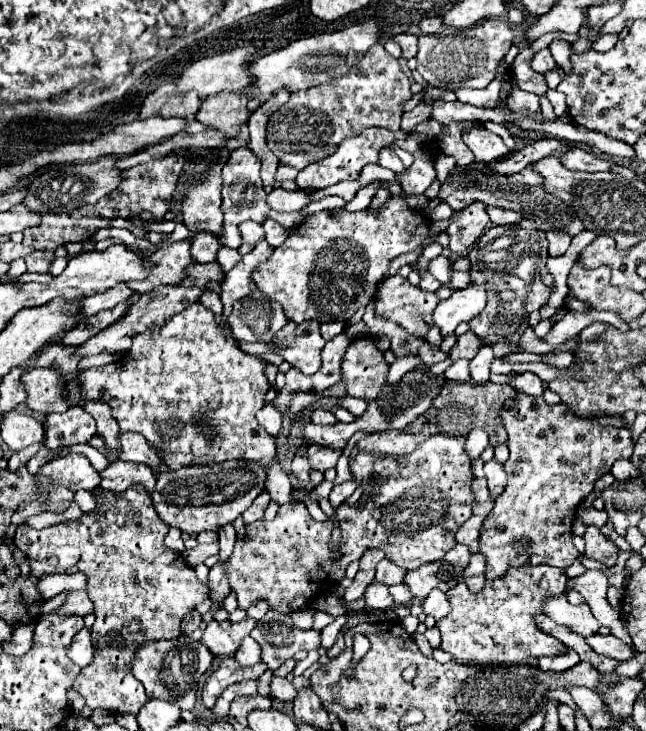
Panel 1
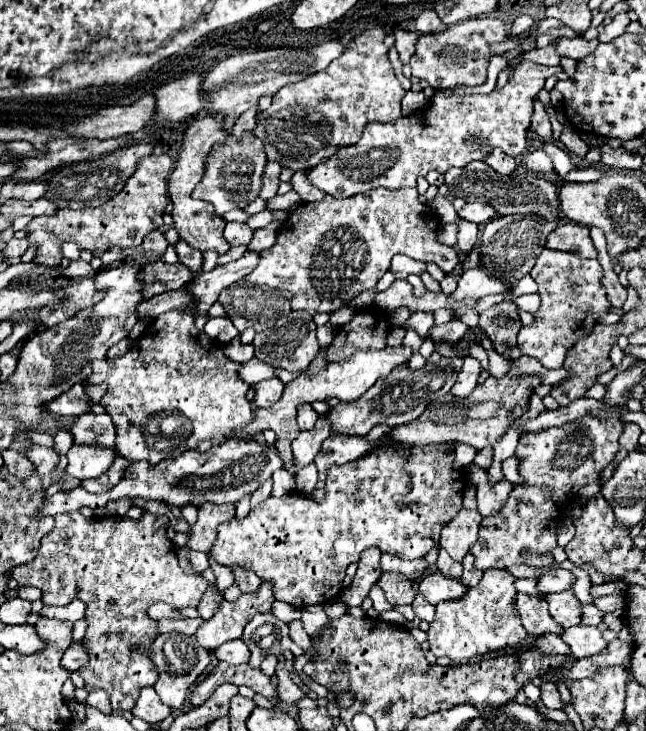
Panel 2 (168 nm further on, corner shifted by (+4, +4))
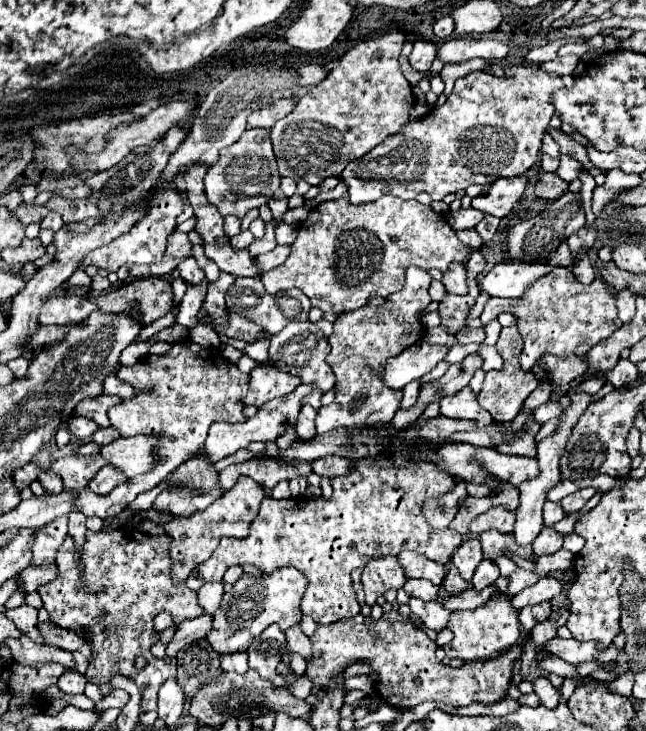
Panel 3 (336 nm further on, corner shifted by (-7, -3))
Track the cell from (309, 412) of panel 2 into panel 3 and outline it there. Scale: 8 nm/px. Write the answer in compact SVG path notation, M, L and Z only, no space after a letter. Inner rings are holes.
M303 405L297 419L297 427L295 427L299 439L309 441L311 437L315 437L315 417L317 417L317 411L311 405Z

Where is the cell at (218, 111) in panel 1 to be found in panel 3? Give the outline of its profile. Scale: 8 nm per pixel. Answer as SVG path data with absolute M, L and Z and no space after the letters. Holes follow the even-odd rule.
M195 163L191 169L187 169L185 171L185 185L187 185L187 199L189 199L189 203L191 203L191 207L193 207L193 211L195 211L195 231L201 235L201 239L203 239L203 249L205 249L205 255L209 257L209 259L213 259L217 265L219 265L219 269L221 271L225 271L225 273L231 273L231 275L235 275L235 277L255 277L257 275L257 267L255 267L255 261L253 261L253 257L249 255L249 251L247 249L231 249L231 245L229 245L229 237L225 235L225 231L223 231L223 217L221 217L221 213L207 201L207 197L205 197L205 193L203 193L203 177L205 177L205 173L207 173L207 169L209 169L209 165L203 165L203 163Z

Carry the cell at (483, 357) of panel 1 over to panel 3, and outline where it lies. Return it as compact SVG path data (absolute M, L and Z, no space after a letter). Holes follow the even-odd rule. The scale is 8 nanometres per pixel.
M471 387L461 389L453 397L441 399L441 415L451 417L451 419L471 419L477 421L479 427L485 427L493 421L491 413L487 413L479 403Z

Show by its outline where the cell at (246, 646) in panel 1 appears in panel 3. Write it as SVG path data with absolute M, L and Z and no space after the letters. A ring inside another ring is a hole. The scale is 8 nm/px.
M231 653L231 655L221 655L221 669L223 671L235 671L235 673L247 673L247 653Z

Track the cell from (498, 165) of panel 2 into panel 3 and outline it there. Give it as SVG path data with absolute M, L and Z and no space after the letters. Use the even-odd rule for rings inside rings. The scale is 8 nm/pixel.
M501 177L491 185L489 193L473 198L471 207L501 219L513 209L517 199L523 195L525 185L525 177Z

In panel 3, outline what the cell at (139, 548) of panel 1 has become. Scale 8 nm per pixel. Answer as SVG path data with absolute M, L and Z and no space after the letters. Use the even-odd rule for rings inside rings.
M123 525L97 533L87 531L83 549L75 553L75 541L67 535L55 557L55 581L37 589L51 621L61 627L77 629L91 647L91 659L85 673L87 679L95 685L105 685L113 675L131 677L141 691L141 713L157 709L157 691L167 679L175 677L177 667L175 657L157 659L151 653L151 647L159 641L159 635L153 629L153 617L159 611L169 611L179 615L181 623L183 619L199 617L203 613L197 593L187 585L173 583L169 543L171 537L167 535L147 535L137 527ZM137 655L147 659L143 671L133 667Z

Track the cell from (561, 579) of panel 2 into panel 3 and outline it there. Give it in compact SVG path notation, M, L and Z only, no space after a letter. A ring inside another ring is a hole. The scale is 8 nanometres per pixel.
M543 577L539 579L533 587L527 587L523 589L519 595L515 595L513 599L513 605L517 609L529 605L529 603L541 603L541 601L551 601L553 597L557 597L559 593L563 591L563 585L553 579L553 577Z

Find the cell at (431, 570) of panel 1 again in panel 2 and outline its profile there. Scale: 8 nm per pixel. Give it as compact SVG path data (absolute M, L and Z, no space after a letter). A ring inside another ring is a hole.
M440 572L426 574L418 582L418 592L426 598L426 602L432 602L434 606L440 602L448 602L448 600L460 600L466 594L466 590L468 588L464 588L460 580L444 578Z

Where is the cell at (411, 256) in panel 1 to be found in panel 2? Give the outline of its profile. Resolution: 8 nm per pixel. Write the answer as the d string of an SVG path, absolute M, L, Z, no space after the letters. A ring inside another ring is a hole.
M452 320L452 322L446 322L446 324L440 324L440 326L434 326L432 328L432 334L428 334L434 342L452 342L456 344L458 340L462 340L464 332L468 330L468 326L460 320Z

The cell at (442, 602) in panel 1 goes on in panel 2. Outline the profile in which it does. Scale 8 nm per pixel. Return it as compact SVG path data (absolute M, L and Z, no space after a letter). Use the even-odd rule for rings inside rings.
M416 594L414 602L412 602L412 610L416 612L416 616L418 616L420 620L432 622L432 618L434 618L434 606L432 606L432 604L428 604L420 594Z

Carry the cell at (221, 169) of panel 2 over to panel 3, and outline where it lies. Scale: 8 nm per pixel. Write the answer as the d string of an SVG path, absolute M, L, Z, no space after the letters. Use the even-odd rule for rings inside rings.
M247 129L237 143L221 151L221 157L215 165L209 167L205 175L205 195L219 213L245 217L247 211L265 205L279 189L281 177L277 173L277 161L271 149L267 129Z

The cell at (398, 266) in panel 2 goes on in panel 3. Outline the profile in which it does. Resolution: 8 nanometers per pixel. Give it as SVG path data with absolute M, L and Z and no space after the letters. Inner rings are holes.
M411 267L411 269L407 269L403 289L393 293L391 297L387 297L387 301L381 307L365 305L365 307L359 307L355 311L341 313L337 317L337 321L333 323L333 335L329 337L331 353L329 353L329 359L327 359L327 363L331 365L331 369L337 377L335 401L331 405L319 409L317 421L315 421L317 423L317 435L321 435L325 431L335 431L335 429L363 429L363 425L385 425L387 421L393 419L393 415L399 409L403 393L395 393L395 391L387 389L383 385L383 381L377 377L377 373L373 373L369 367L381 367L389 357L399 355L403 349L407 349L409 345L423 339L423 325L417 319L417 313L431 303L429 283L431 283L429 271L419 269L419 267Z

